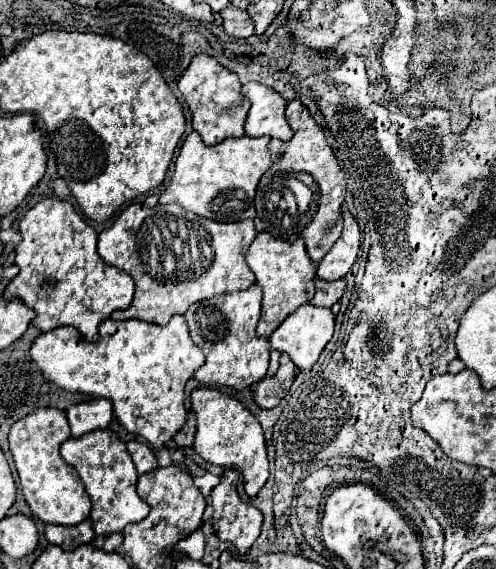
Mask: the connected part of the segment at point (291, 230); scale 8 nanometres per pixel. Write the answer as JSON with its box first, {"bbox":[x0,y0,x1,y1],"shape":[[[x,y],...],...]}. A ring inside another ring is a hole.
{"bbox":[254,100,346,262],"shape":[[[300,100],[288,102],[286,120],[288,120],[294,136],[290,142],[274,138],[270,140],[268,149],[273,164],[264,172],[264,176],[258,182],[254,206],[256,206],[258,218],[264,222],[266,232],[270,232],[274,238],[286,240],[286,242],[294,242],[296,238],[302,238],[306,242],[310,260],[320,262],[342,234],[340,206],[344,202],[346,180],[344,180],[344,172],[340,170],[340,166],[336,162],[336,156],[332,154],[332,148],[328,146],[328,142],[324,138],[322,128],[312,120],[310,112],[300,104]],[[300,172],[306,172],[314,178],[314,194],[312,194],[310,204],[306,208],[296,206],[296,214],[294,214],[282,196],[280,184],[286,184],[286,176],[296,176]]]}

